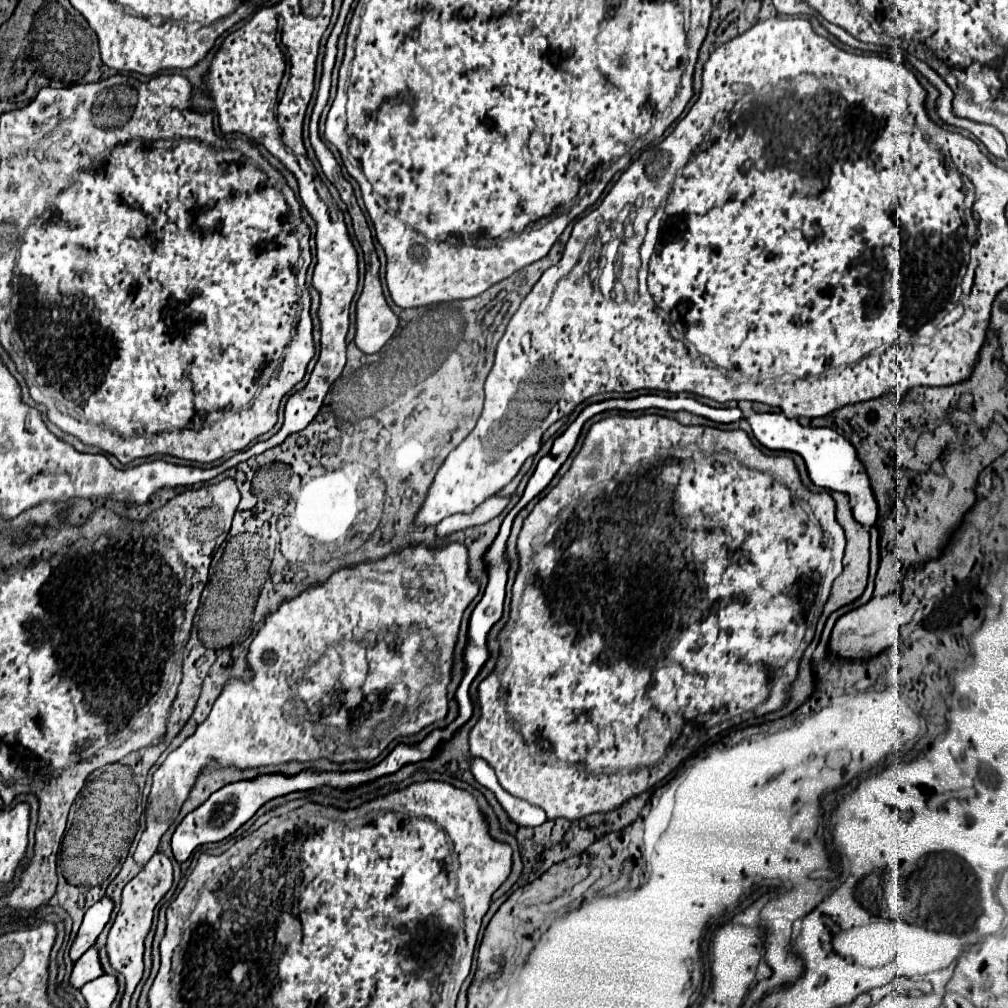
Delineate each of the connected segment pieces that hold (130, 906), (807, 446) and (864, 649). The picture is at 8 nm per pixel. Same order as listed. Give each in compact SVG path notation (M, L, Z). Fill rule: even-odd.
M156 852L122 890L122 904L120 904L118 916L116 916L116 920L108 932L108 938L106 938L106 954L108 954L112 968L116 972L120 972L126 980L126 990L124 990L126 998L132 996L136 984L143 976L144 941L150 932L150 926L152 926L152 914L154 914L156 904L170 890L172 880L174 880L174 874L172 874L170 858L162 852Z
M764 412L764 414L754 414L754 436L762 446L766 446L770 450L798 452L804 458L808 474L816 486L848 494L854 518L866 530L870 531L871 527L876 524L878 508L870 482L868 482L866 468L858 460L854 446L844 436L840 436L836 430L800 426L798 420L788 418L782 412Z
M890 592L886 596L872 596L864 606L850 610L836 620L830 638L832 654L858 660L858 658L876 656L884 648L896 646L900 628L904 626L904 610L906 606L900 600L900 592Z

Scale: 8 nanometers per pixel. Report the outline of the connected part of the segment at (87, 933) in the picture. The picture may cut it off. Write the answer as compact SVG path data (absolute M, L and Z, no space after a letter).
M102 898L92 908L88 908L88 912L82 920L82 926L74 938L74 944L70 948L70 960L72 962L76 962L96 942L98 934L102 932L102 928L110 920L112 908L114 908L114 904L110 898Z

